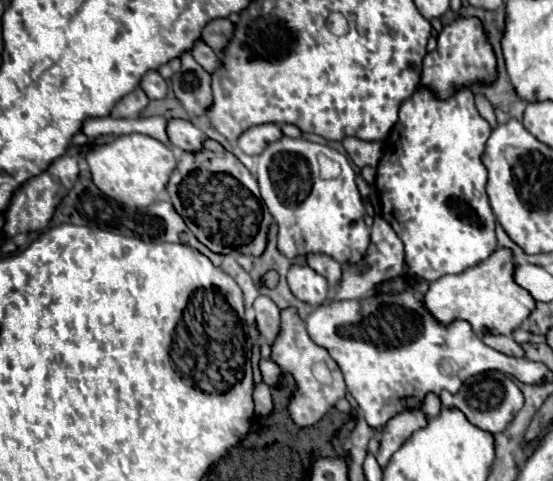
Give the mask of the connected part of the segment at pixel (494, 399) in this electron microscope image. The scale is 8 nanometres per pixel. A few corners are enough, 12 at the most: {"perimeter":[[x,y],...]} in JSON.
{"perimeter":[[500,371],[440,393],[476,427],[500,433],[522,409],[518,385]]}

